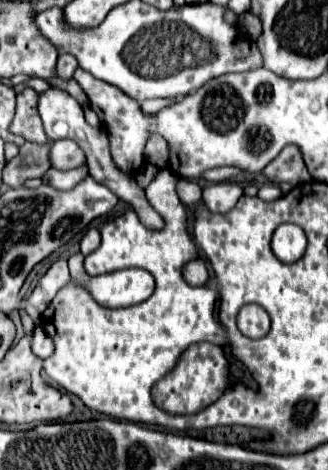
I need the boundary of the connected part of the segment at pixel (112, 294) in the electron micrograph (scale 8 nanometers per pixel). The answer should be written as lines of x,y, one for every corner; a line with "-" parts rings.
73,254
69,258
71,280
85,288
99,304
131,306
147,300
153,294
153,276
139,268
127,268
117,272
89,276
83,268
83,254

